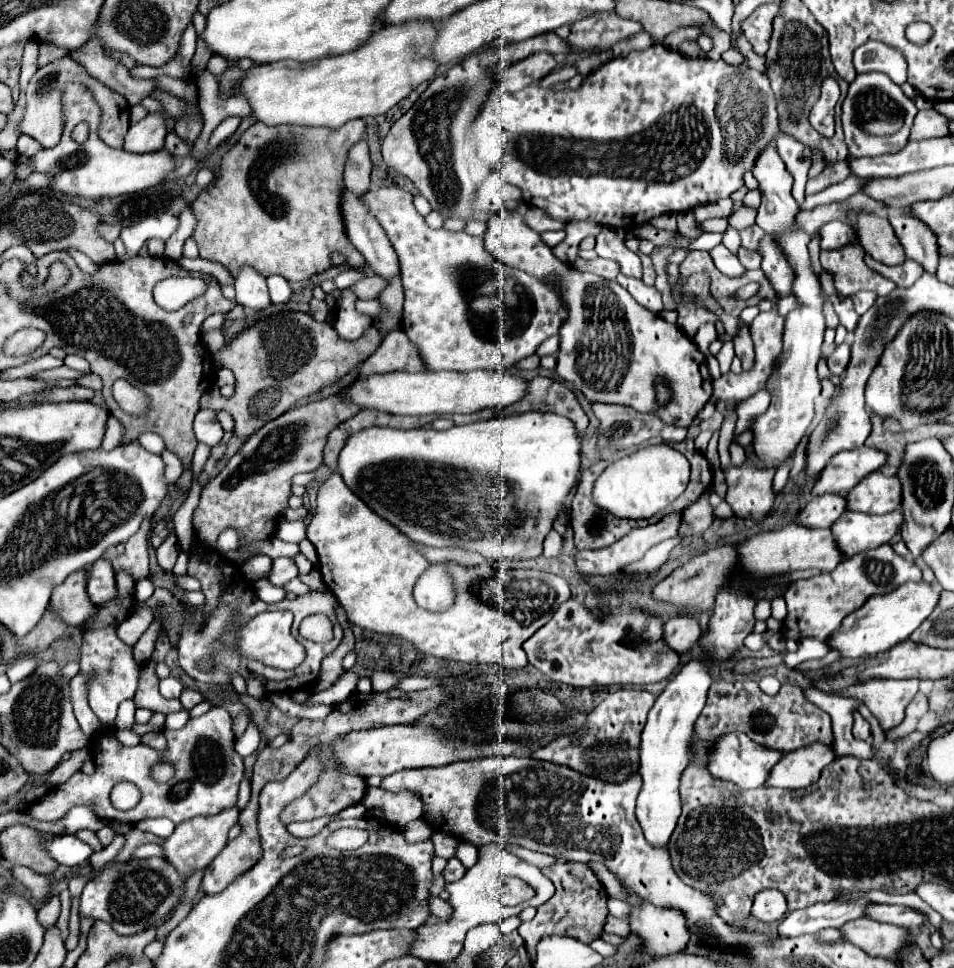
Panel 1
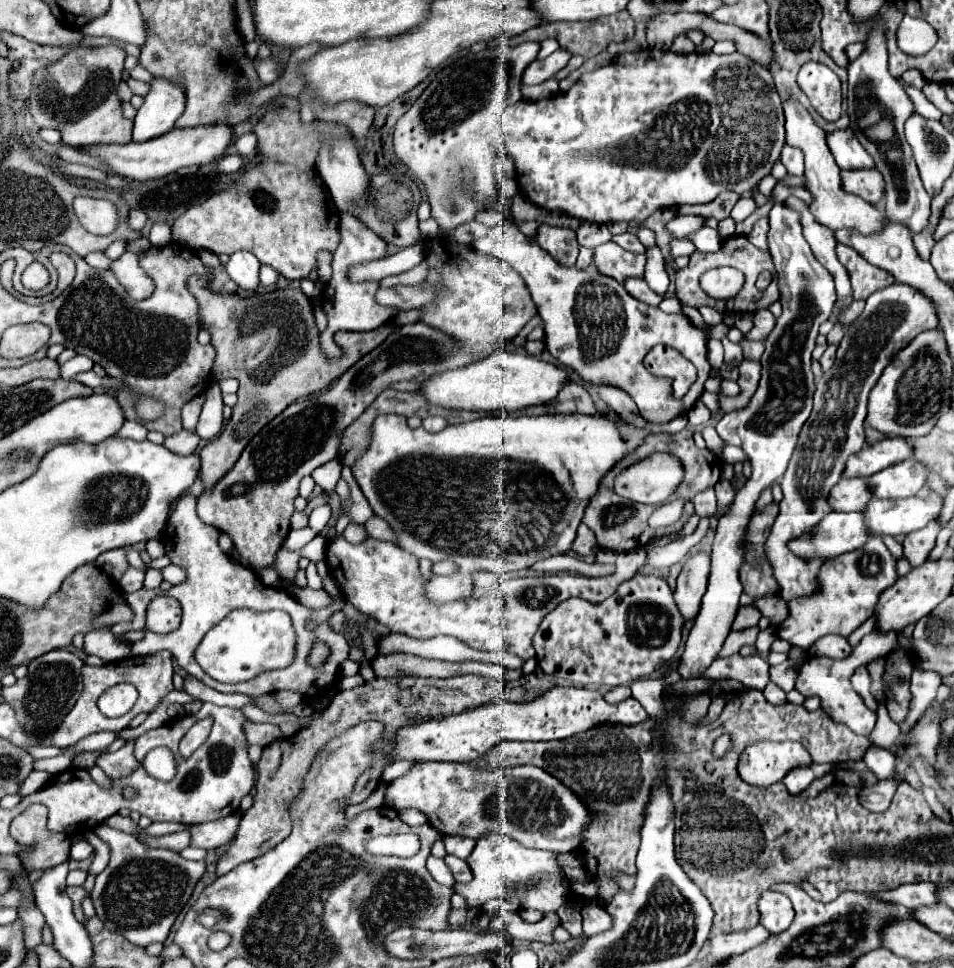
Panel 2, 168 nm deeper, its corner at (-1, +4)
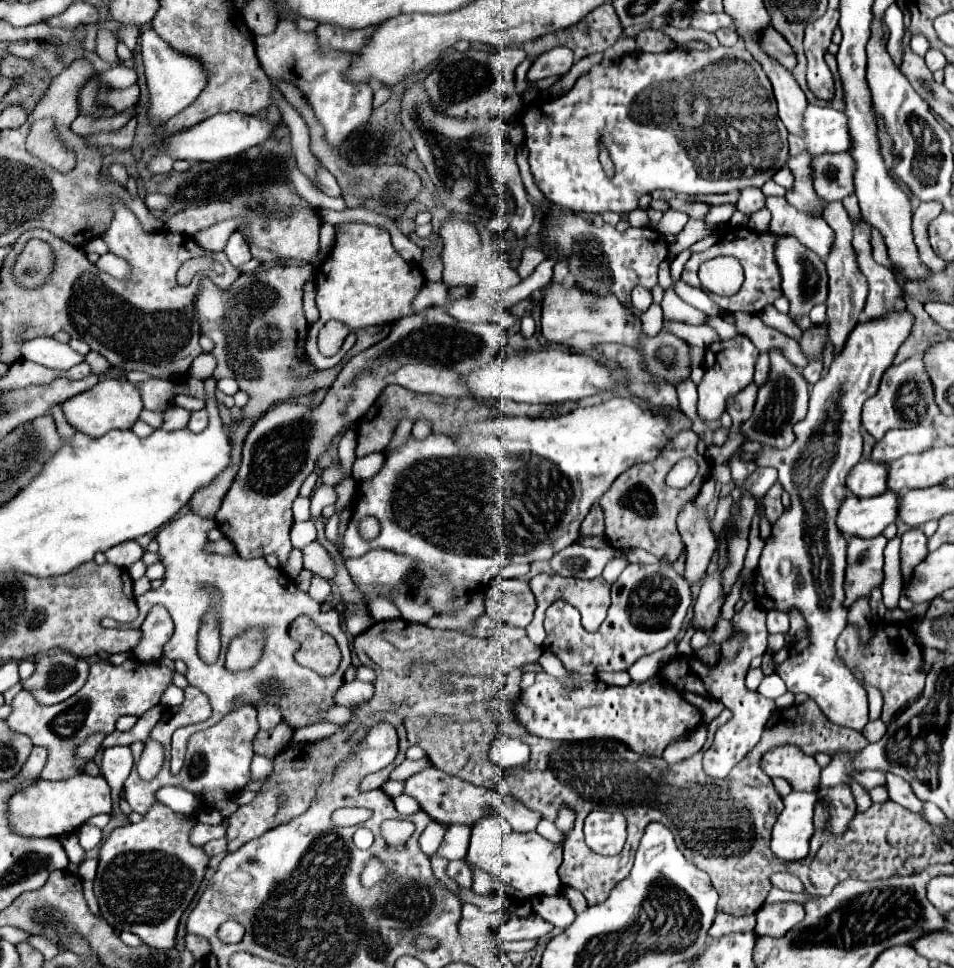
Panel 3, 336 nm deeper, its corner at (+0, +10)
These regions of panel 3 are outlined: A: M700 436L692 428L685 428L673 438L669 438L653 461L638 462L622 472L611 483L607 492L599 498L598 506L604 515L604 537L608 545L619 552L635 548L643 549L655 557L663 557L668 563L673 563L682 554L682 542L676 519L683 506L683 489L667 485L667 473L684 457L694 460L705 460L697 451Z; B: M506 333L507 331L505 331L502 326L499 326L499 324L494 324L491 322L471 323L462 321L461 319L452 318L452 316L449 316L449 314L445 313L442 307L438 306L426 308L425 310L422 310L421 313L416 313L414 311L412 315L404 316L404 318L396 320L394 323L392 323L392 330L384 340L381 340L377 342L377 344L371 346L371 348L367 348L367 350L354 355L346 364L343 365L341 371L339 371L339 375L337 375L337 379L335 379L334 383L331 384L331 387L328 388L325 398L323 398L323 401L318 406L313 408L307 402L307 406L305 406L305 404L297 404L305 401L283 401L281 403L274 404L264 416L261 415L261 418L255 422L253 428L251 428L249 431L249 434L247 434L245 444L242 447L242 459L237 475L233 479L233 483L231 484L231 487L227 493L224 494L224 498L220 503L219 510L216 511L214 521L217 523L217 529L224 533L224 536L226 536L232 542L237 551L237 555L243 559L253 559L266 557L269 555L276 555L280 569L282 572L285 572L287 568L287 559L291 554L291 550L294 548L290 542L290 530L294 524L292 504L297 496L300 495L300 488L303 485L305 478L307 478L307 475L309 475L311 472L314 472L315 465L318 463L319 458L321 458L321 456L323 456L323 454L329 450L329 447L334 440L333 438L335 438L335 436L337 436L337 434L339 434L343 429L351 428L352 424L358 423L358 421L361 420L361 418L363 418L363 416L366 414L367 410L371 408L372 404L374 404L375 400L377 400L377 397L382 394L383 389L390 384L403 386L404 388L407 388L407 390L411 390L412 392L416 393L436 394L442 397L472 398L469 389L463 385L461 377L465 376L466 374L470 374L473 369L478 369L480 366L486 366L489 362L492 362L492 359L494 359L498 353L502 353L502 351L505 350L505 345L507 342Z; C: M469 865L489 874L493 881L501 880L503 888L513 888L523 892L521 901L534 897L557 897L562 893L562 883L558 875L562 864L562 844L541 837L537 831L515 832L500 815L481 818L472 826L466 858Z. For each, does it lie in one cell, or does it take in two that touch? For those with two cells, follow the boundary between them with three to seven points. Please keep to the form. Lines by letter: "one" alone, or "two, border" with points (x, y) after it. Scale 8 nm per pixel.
A: one
B: one
C: one

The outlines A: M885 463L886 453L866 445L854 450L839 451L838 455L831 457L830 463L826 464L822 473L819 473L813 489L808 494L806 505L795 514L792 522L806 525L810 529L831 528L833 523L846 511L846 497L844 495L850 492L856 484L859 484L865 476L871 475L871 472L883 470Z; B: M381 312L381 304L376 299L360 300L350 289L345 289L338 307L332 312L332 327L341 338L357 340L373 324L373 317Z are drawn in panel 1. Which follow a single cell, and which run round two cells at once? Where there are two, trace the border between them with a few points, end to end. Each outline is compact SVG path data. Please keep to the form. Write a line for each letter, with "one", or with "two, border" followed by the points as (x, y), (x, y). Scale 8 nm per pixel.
A: two, border (843, 495), (841, 493), (827, 492), (809, 497)
B: two, border (358, 299), (354, 304), (355, 308), (359, 312), (367, 313), (372, 317)

